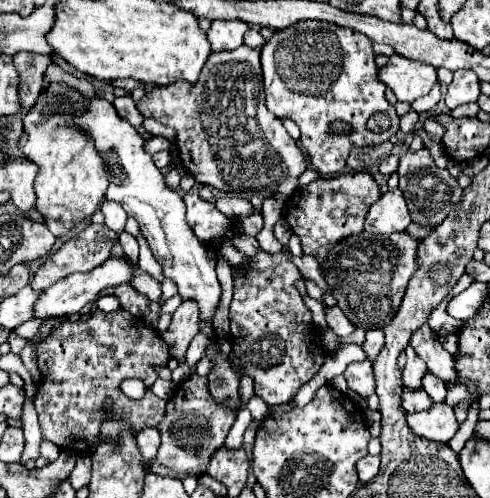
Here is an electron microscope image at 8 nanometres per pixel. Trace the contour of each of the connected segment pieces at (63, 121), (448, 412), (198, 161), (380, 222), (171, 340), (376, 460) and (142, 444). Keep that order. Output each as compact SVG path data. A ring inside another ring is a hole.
M50 84L40 94L36 106L24 116L24 132L18 140L20 152L24 156L28 156L30 160L36 160L36 164L40 166L38 180L34 182L36 210L44 216L44 224L48 226L48 230L54 236L66 236L74 226L86 222L100 208L102 198L108 190L104 164L94 148L94 142L90 140L90 136L86 136L86 132L78 130L72 122L72 114L76 110L84 110L84 108L86 108L86 98L78 90L74 90L66 84Z
M434 404L434 408L426 412L408 414L406 420L418 436L424 436L434 442L448 442L460 428L454 410L448 404Z
M240 46L230 52L214 52L206 60L196 84L178 80L148 90L136 104L144 116L152 116L178 130L178 152L184 168L198 184L224 192L282 194L290 198L298 188L308 162L296 140L290 138L282 120L264 108L262 48Z
M394 188L384 192L380 200L370 206L364 230L370 234L390 236L392 232L406 230L410 224L412 224L412 218L404 202L404 196L398 188Z
M182 302L178 310L172 314L172 322L168 330L160 332L160 338L168 344L168 352L172 358L184 358L190 340L198 334L198 308L196 304Z
M364 456L362 460L358 460L356 470L360 476L360 482L370 482L376 474L378 474L378 466L380 466L380 456Z
M144 428L144 430L136 436L136 440L138 440L138 448L140 448L140 452L142 452L144 472L146 472L146 476L148 476L148 474L150 474L150 462L154 460L156 452L158 452L158 446L160 446L160 434L158 434L156 428L152 428L152 430Z

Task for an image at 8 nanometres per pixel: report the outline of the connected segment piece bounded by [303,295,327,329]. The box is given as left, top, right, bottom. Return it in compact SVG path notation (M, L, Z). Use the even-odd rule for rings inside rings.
M308 295L303 297L303 300L312 313L314 325L321 327L322 329L326 329L327 324L325 320L325 309L323 305L319 301L309 297Z

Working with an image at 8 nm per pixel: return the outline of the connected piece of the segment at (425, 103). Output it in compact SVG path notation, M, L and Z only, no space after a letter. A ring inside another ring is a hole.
M437 81L429 94L418 98L411 103L411 108L418 113L431 110L443 98L440 87L441 84Z

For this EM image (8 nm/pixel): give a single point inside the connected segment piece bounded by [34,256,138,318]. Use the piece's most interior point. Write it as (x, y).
(72, 294)

